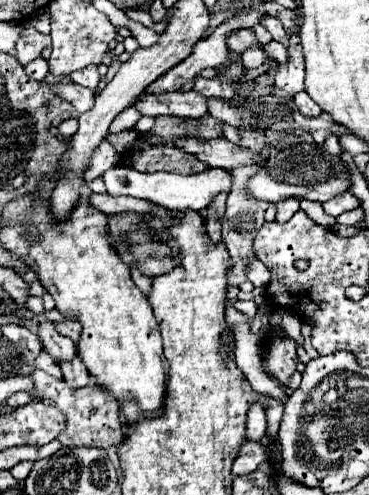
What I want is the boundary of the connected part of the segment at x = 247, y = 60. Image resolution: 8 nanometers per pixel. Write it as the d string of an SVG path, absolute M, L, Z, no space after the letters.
M253 48L253 50L243 52L241 60L243 60L243 66L245 66L247 70L255 70L255 68L259 68L259 66L263 64L263 54L259 52L259 48Z

